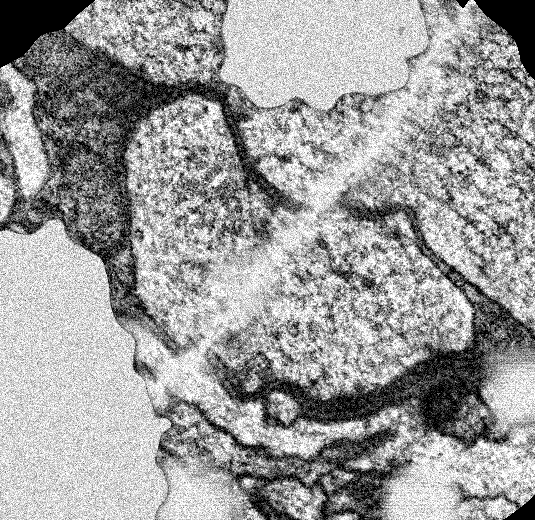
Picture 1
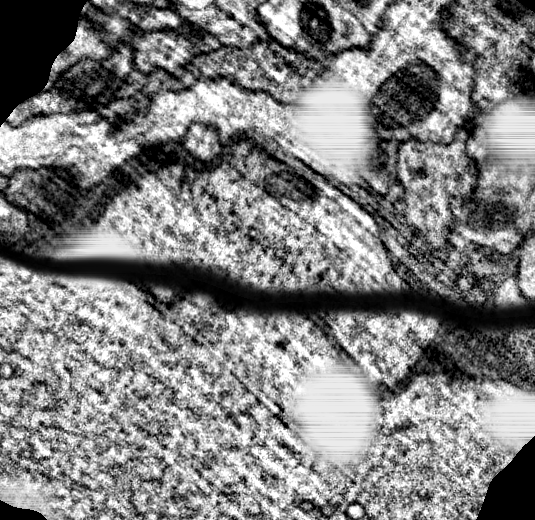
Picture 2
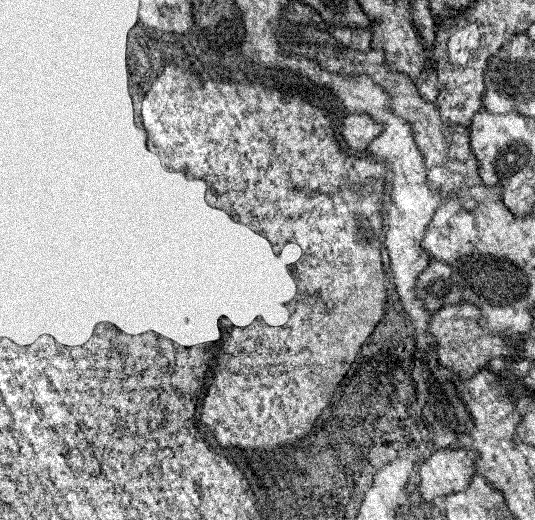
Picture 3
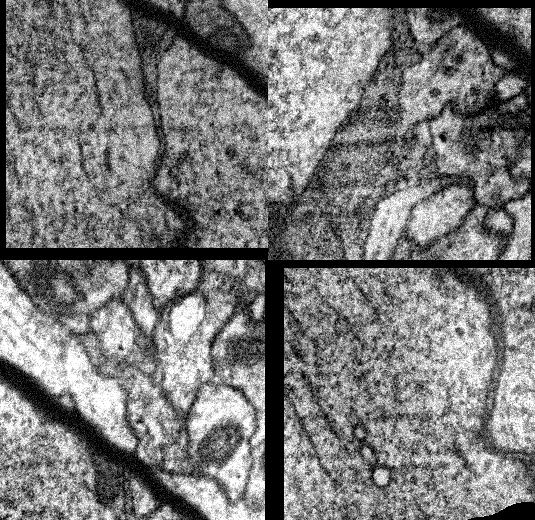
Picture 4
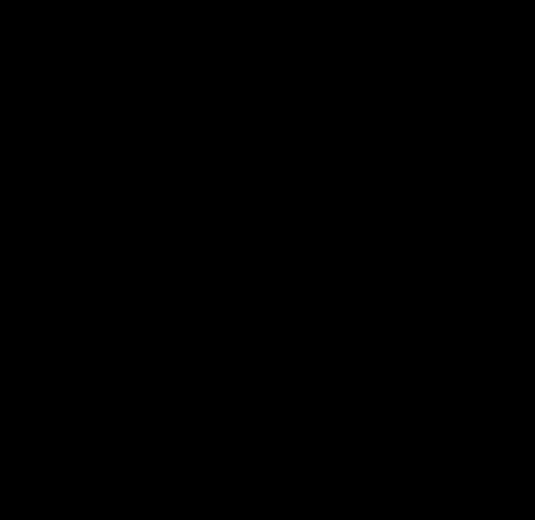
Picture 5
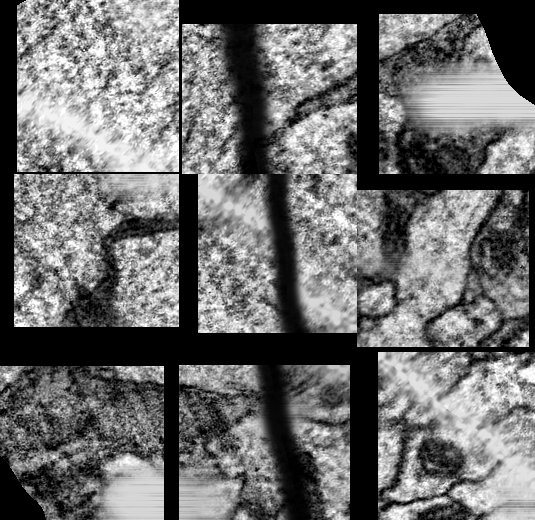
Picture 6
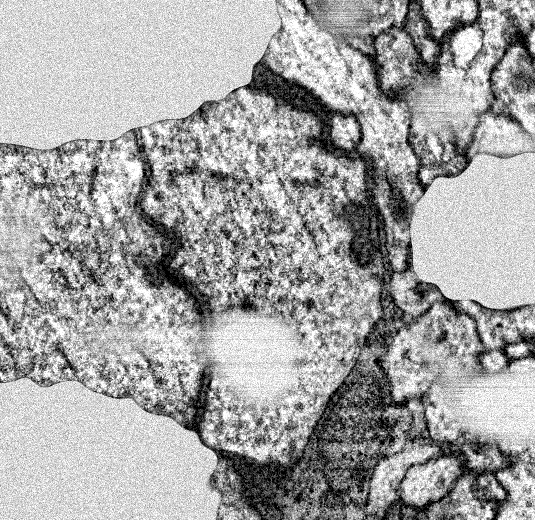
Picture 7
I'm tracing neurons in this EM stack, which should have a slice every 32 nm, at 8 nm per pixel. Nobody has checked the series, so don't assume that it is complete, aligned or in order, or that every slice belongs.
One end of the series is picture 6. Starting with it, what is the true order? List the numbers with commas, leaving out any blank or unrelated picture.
6, 7, 4, 2, 1, 3

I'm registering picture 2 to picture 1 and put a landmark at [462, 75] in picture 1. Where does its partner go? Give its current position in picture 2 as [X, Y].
[154, 476]

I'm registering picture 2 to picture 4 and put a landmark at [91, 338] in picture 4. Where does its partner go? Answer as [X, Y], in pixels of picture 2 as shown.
[156, 78]

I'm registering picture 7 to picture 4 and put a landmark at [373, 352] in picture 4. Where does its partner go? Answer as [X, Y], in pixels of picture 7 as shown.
[86, 349]

